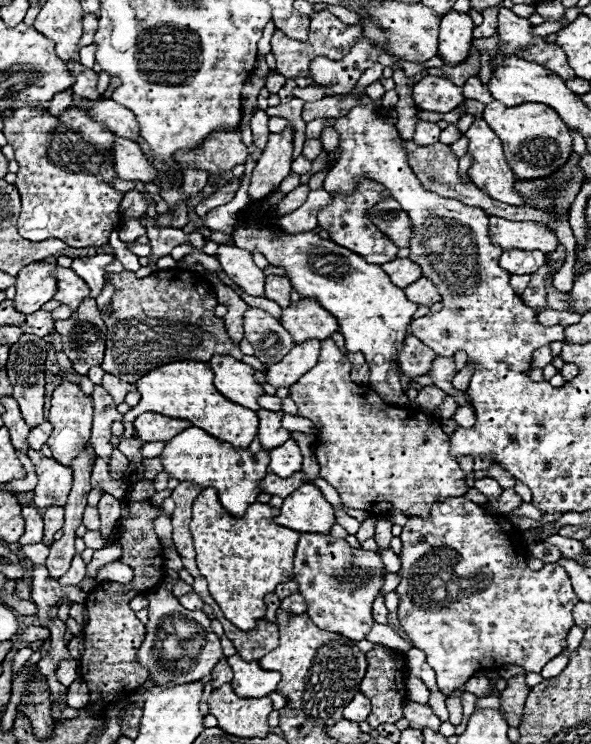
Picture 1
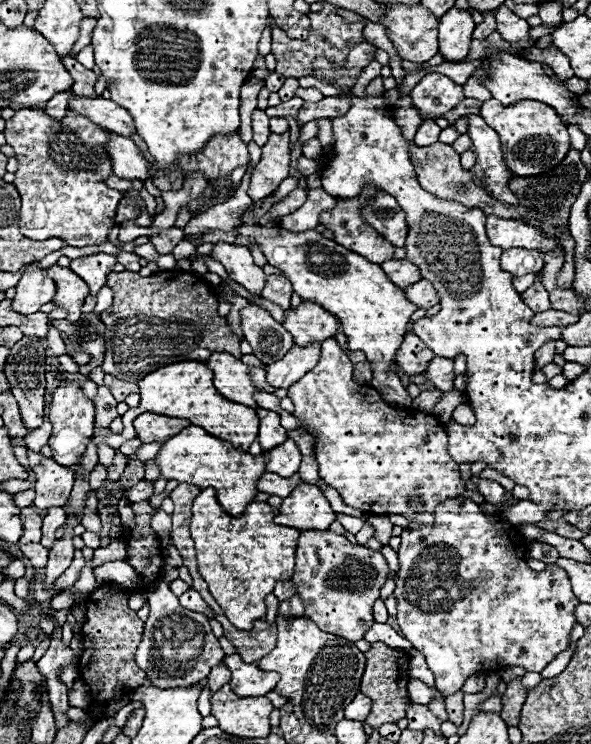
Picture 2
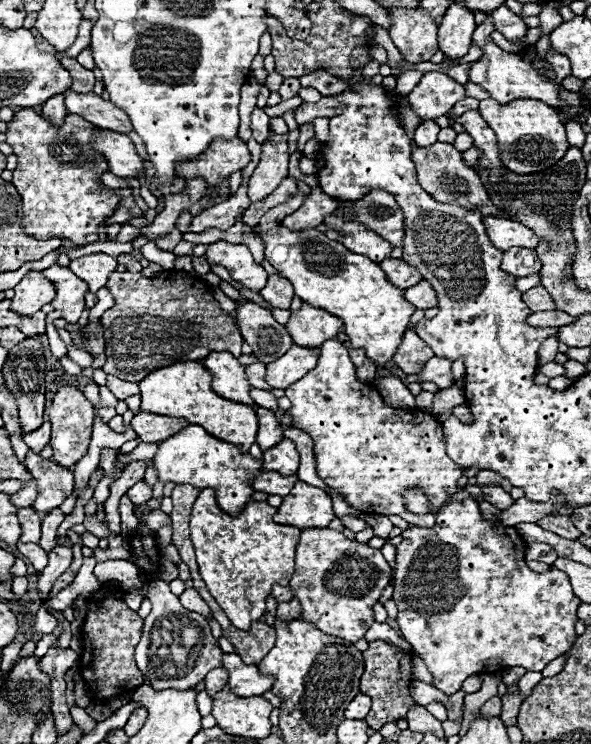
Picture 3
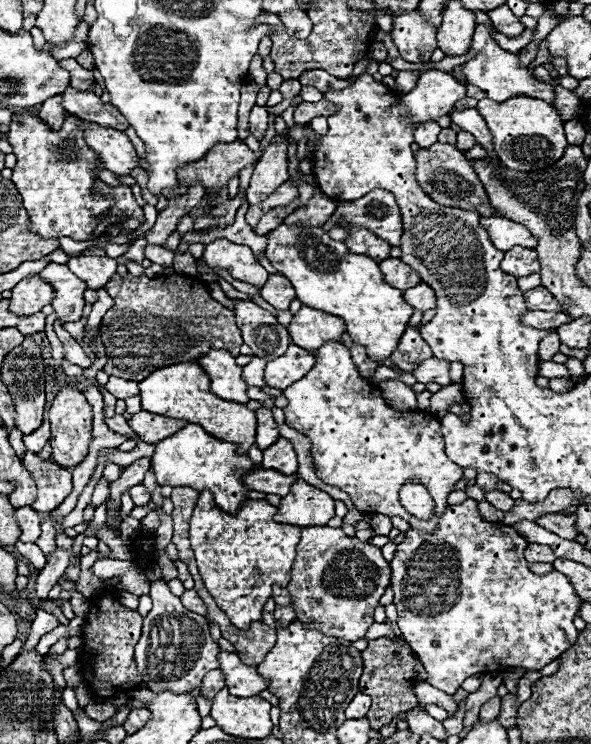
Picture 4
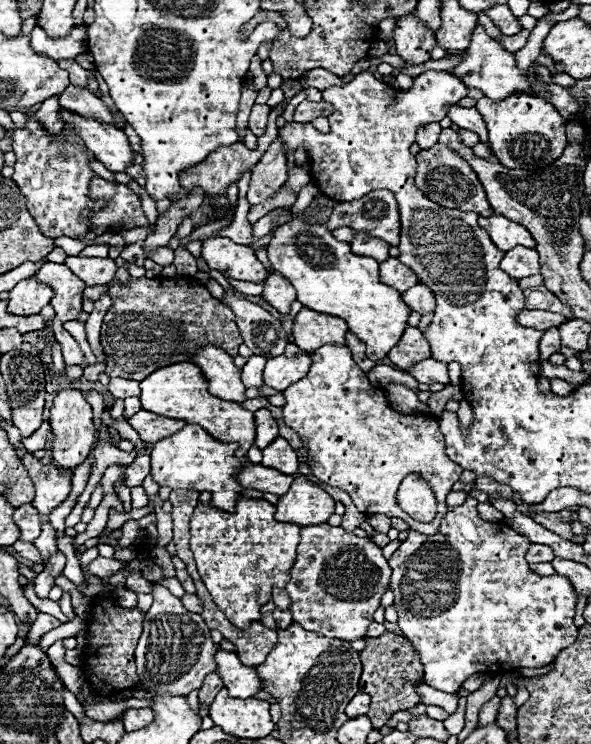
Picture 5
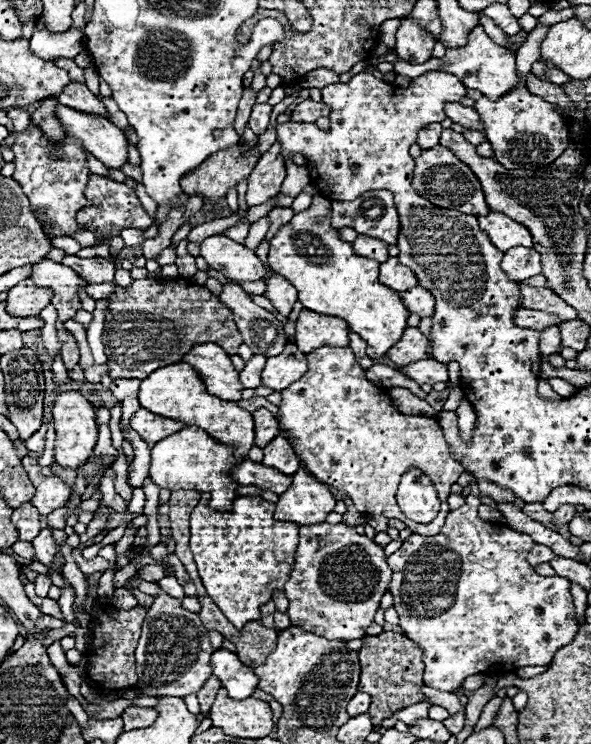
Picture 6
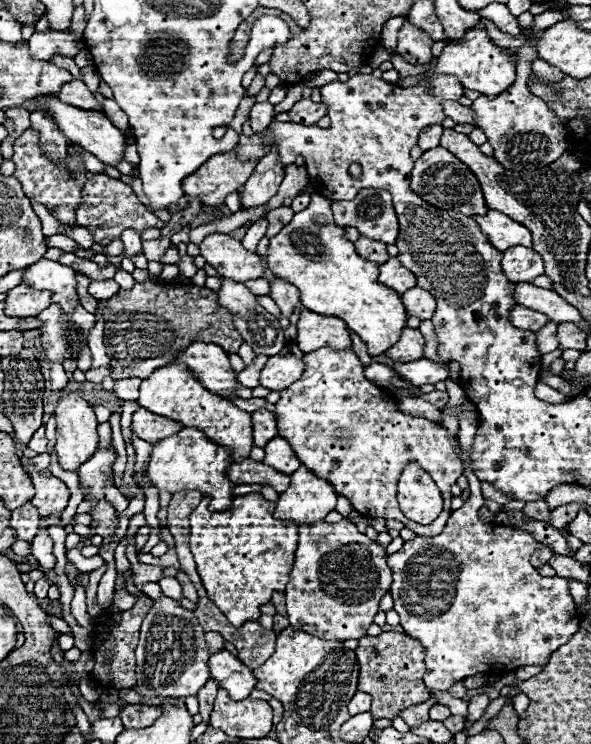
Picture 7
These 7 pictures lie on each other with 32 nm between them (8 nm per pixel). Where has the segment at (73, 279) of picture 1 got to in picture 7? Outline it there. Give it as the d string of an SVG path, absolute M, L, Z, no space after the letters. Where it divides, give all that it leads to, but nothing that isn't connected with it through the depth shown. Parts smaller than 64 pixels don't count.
M42 258L36 264L28 266L24 270L24 280L28 280L32 288L50 290L52 302L60 304L66 314L70 314L78 306L76 272L56 260Z

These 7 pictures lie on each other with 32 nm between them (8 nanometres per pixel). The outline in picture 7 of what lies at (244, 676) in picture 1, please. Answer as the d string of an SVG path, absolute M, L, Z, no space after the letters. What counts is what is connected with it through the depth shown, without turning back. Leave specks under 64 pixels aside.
M226 650L212 654L208 660L208 668L210 668L210 678L216 680L220 688L226 688L232 700L248 698L256 686L254 672Z

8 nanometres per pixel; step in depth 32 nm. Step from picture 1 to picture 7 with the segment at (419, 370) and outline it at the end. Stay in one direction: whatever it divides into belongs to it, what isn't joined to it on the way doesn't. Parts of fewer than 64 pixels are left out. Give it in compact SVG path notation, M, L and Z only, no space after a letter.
M404 328L400 332L398 342L386 350L386 356L392 358L394 362L412 362L422 358L422 350L424 350L424 336L420 334L420 330Z

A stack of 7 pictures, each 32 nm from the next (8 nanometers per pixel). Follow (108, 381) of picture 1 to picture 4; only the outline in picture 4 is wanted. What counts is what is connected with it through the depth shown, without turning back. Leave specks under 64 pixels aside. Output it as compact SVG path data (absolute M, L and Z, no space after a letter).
M110 376L108 384L106 384L106 390L112 392L118 400L124 400L128 396L138 396L140 394L138 382L134 382L134 380L122 380L122 378L116 378L116 376Z

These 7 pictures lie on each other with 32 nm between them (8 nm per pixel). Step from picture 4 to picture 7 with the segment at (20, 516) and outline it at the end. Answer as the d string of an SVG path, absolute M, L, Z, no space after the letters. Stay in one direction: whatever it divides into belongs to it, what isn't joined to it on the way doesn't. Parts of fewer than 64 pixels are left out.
M30 502L16 508L12 512L12 518L10 518L10 526L12 530L16 532L16 538L18 540L26 540L30 542L36 534L38 534L38 528L40 528L40 514L38 514L38 508L32 506Z

